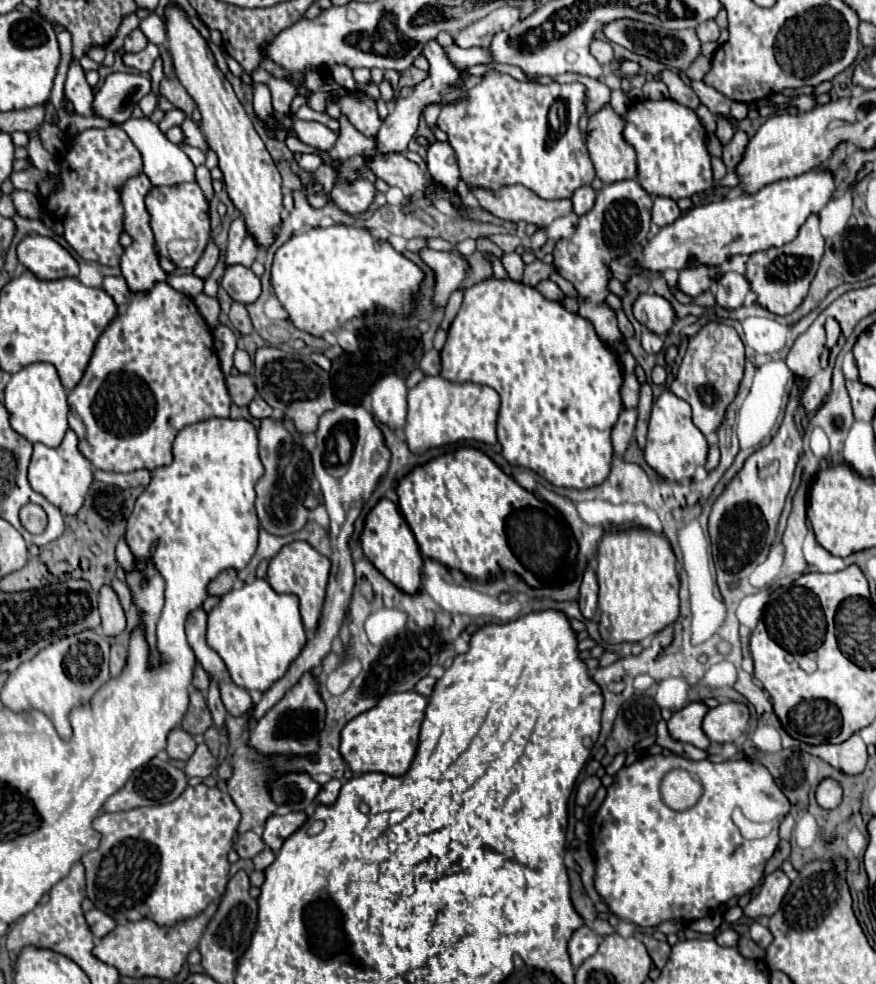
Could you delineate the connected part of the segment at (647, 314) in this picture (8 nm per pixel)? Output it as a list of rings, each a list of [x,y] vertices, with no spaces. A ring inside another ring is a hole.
[[[641,293],[637,301],[633,303],[633,315],[635,319],[651,329],[657,335],[663,335],[671,329],[675,311],[667,299],[655,293]]]

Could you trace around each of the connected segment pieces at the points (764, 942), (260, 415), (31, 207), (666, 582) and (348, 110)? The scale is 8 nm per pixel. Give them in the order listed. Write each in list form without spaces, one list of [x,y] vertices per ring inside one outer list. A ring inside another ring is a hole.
[[[757,921],[751,925],[751,939],[761,947],[761,949],[767,949],[769,945],[771,945],[771,941],[773,941],[773,935],[771,935],[771,931],[767,929],[767,927],[763,927],[763,925],[759,925]]]
[[[257,397],[257,399],[253,399],[249,403],[249,413],[251,413],[253,419],[259,419],[261,421],[261,419],[269,419],[273,415],[273,409],[261,397]]]
[[[15,191],[11,197],[13,197],[15,209],[17,209],[17,213],[19,213],[21,217],[38,219],[41,203],[35,194],[27,193],[27,191]],[[23,199],[25,199],[25,201],[23,201]]]
[[[631,529],[627,533],[605,533],[597,549],[599,581],[599,633],[609,645],[639,643],[679,617],[679,577],[669,543],[653,531]]]
[[[355,91],[353,97],[341,97],[339,105],[343,115],[347,115],[353,127],[365,137],[373,137],[377,133],[377,127],[381,127],[375,101],[371,101],[367,95]]]

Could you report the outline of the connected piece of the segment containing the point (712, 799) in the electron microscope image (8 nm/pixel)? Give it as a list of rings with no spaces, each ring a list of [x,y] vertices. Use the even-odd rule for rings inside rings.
[[[655,755],[623,767],[617,773],[615,783],[607,789],[607,797],[591,825],[591,845],[597,861],[595,887],[611,913],[637,927],[657,927],[665,921],[703,919],[713,907],[749,893],[763,877],[765,863],[775,853],[779,835],[777,831],[771,831],[765,839],[743,839],[739,827],[731,821],[735,807],[743,807],[743,813],[789,813],[789,801],[775,785],[771,773],[761,763],[749,759],[713,763],[707,759],[689,761],[677,755]],[[671,769],[687,769],[701,779],[703,797],[695,807],[673,811],[663,803],[659,783]]]

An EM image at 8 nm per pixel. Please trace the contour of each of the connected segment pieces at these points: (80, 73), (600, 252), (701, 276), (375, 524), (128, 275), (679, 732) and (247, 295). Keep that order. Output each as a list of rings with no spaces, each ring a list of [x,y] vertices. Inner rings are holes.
[[[71,59],[67,81],[65,81],[65,97],[73,103],[75,113],[89,117],[91,107],[91,87],[85,81],[85,71],[81,69],[77,59]]]
[[[635,179],[603,185],[597,191],[593,209],[579,217],[575,225],[575,235],[569,239],[561,239],[553,251],[555,255],[553,265],[557,267],[559,275],[571,281],[579,297],[583,299],[578,315],[587,317],[595,325],[599,339],[609,345],[623,339],[617,327],[615,313],[605,305],[605,295],[609,293],[607,281],[611,279],[609,263],[611,259],[629,253],[629,247],[645,243],[645,237],[649,233],[649,223],[651,223],[651,205],[653,205],[651,195]]]
[[[695,267],[693,271],[679,271],[679,289],[691,297],[711,289],[711,269],[709,267]]]
[[[381,499],[367,515],[365,529],[361,535],[361,547],[367,559],[401,591],[415,595],[423,587],[423,555],[415,541],[415,535],[403,519],[399,507],[389,499]]]
[[[147,175],[131,177],[119,189],[119,199],[123,205],[123,217],[125,217],[123,219],[123,231],[127,235],[131,235],[131,239],[133,239],[131,247],[127,247],[123,257],[121,257],[121,271],[123,271],[123,277],[129,283],[129,289],[133,293],[149,291],[149,287],[153,287],[153,283],[165,281],[165,277],[167,277],[167,273],[159,265],[159,251],[155,247],[155,237],[153,237],[151,223],[149,223],[149,211],[145,207],[145,197],[151,193],[151,189],[153,189],[153,183],[149,181]]]
[[[691,703],[681,711],[675,711],[667,723],[669,735],[681,743],[691,743],[699,749],[707,749],[711,741],[701,729],[701,721],[705,713],[707,713],[707,707],[703,703]]]
[[[227,267],[221,285],[233,301],[239,301],[243,305],[255,303],[261,295],[261,283],[247,267]]]

